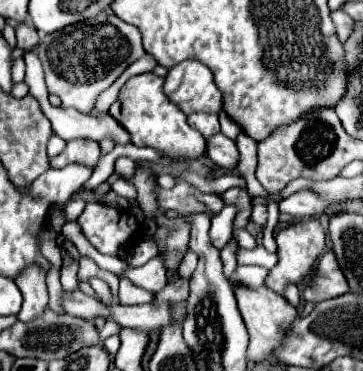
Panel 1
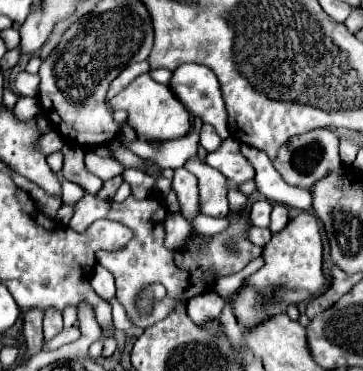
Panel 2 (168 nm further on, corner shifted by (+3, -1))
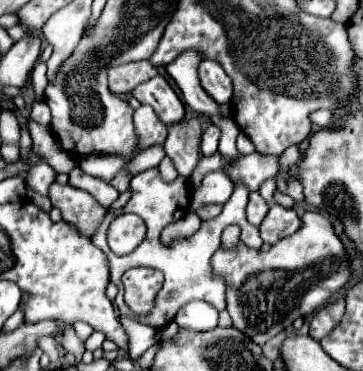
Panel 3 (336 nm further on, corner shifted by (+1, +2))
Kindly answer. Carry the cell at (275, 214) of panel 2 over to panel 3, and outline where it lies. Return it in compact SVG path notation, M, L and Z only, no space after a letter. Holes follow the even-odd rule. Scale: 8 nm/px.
M271 204L267 216L263 218L263 224L259 226L259 234L263 242L275 244L277 240L291 236L299 226L301 226L301 220L295 214L295 210L287 210L279 204Z

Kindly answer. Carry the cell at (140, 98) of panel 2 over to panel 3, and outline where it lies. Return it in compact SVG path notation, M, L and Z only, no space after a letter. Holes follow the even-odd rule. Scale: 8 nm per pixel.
M161 74L139 84L131 94L141 104L149 104L155 110L155 114L159 116L159 120L165 122L167 126L183 120L183 116L185 116L183 102L179 100L175 90L169 86L165 76L161 76Z

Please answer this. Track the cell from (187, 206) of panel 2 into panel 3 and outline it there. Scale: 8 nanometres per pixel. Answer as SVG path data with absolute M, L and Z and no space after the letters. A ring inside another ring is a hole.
M203 116L181 120L169 126L167 140L165 140L165 152L175 162L175 168L181 176L189 178L199 162L199 142L203 134Z

